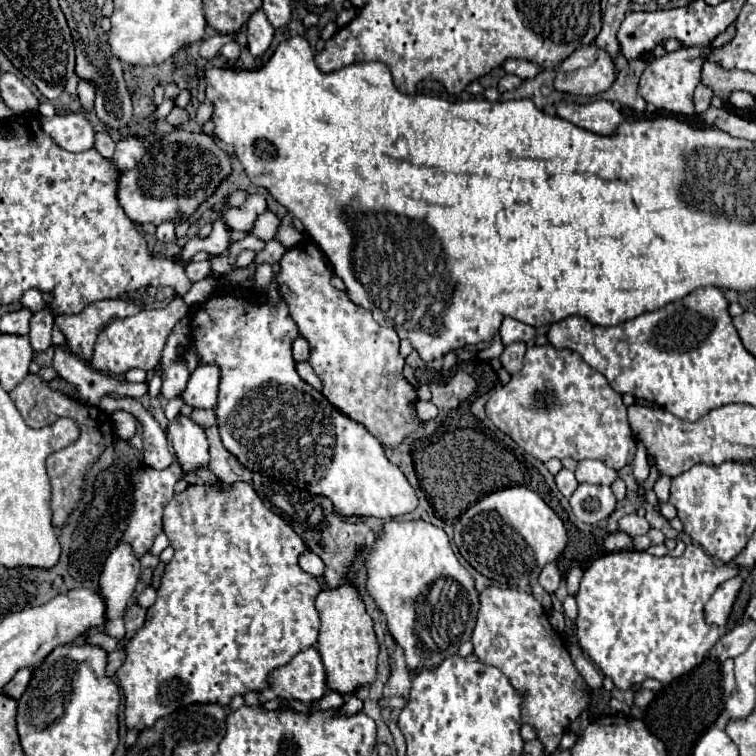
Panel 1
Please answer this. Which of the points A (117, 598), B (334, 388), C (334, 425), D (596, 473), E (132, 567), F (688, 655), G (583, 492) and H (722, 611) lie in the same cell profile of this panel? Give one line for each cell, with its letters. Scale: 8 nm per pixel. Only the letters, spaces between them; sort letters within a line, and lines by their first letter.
A E
B
C
D
F
G
H

